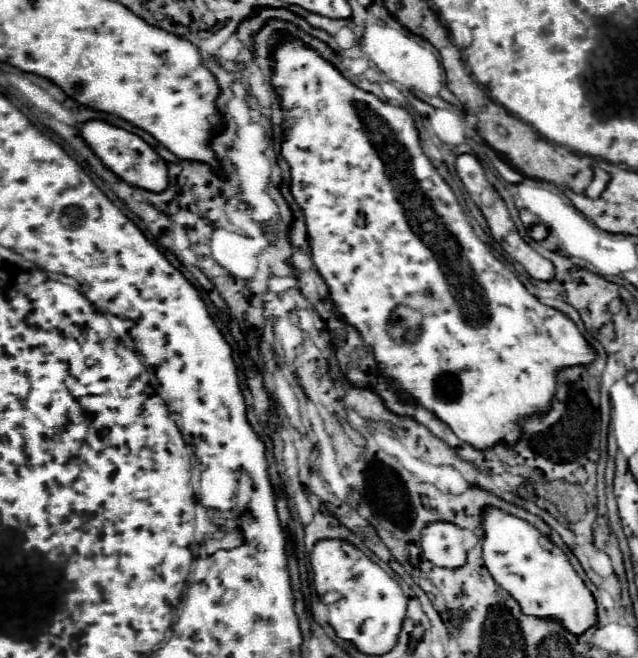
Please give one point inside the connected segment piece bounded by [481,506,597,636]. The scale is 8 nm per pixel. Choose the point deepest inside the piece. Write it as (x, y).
(537, 573)

